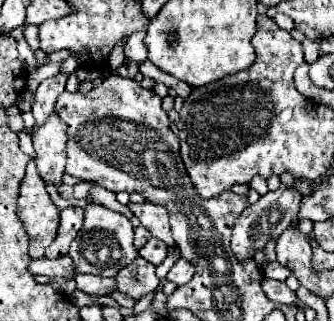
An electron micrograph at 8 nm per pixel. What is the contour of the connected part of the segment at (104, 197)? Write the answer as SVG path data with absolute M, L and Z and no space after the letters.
M90 182L90 184L91 189L89 191L89 198L93 200L92 202L100 204L113 211L121 212L121 214L125 214L127 218L131 218L131 216L133 216L133 214L129 212L129 208L125 208L125 205L122 205L117 201L116 195L113 192L106 190L95 182Z

